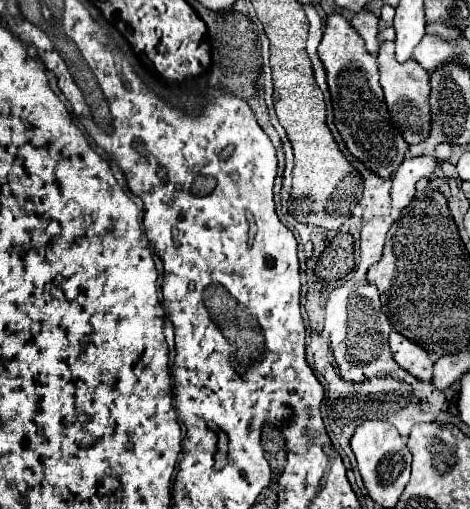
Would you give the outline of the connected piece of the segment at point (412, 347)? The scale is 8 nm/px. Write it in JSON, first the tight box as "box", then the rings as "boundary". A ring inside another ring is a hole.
{"box":[389,330,433,380],"boundary":[[[395,330],[389,334],[389,346],[395,362],[403,370],[407,370],[417,380],[431,380],[433,360],[427,356],[427,352],[423,352],[417,344],[411,344],[411,340],[405,336],[399,336]]]}

